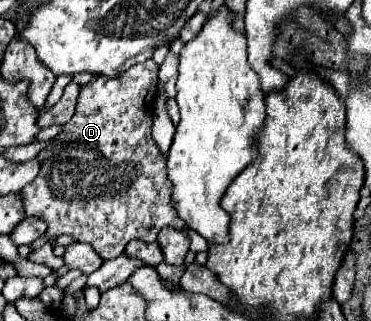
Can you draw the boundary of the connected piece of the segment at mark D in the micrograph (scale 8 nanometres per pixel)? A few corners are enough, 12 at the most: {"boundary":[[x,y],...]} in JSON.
{"boundary":[[159,65],[81,85],[21,191],[101,259],[163,227],[167,157],[151,137]]}

